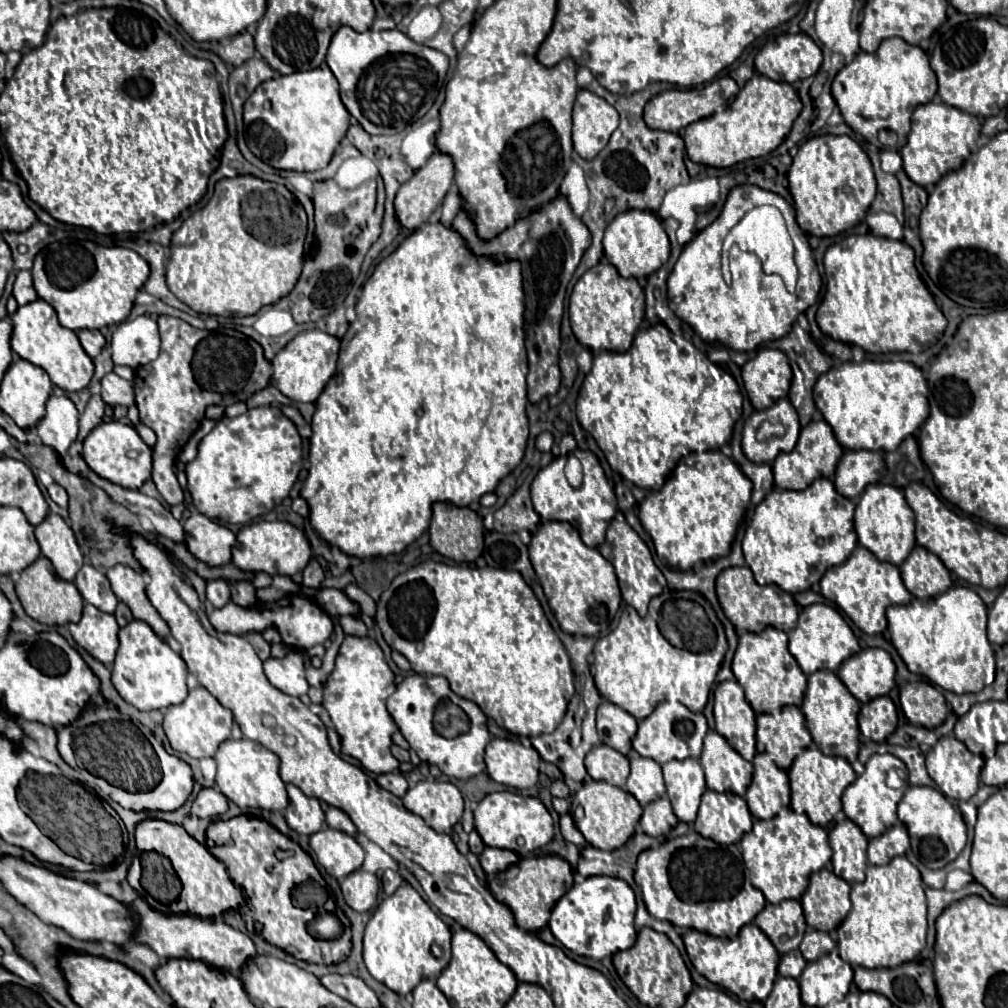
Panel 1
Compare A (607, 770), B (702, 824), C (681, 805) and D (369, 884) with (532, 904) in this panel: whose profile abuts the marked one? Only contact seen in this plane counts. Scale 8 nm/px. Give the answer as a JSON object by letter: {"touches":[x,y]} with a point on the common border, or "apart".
{"A":"apart","B":"apart","C":"apart","D":"apart"}

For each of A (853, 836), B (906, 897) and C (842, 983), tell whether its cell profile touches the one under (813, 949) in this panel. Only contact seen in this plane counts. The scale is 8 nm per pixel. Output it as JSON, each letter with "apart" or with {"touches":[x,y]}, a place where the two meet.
{"A":"apart","B":{"touches":[835,942]},"C":{"touches":[822,957]}}

